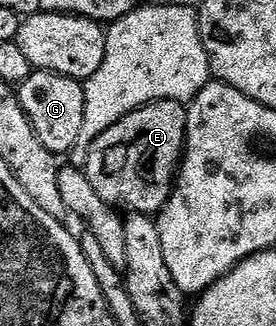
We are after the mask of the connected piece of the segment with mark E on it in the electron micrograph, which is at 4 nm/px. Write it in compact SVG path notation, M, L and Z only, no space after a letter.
M172 99L147 103L99 135L97 151L99 147L103 163L88 162L87 180L112 207L128 207L126 210L136 215L158 216L171 198L186 142L187 107Z

